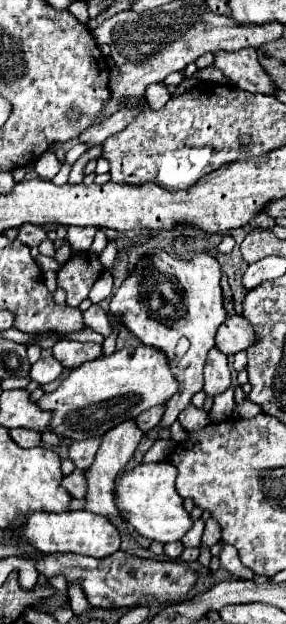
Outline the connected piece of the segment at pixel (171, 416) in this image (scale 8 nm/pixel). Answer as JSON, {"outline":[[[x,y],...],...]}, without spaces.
{"outline":[[[155,251],[153,255],[143,257],[139,261],[135,271],[125,279],[125,283],[111,297],[111,313],[121,313],[123,315],[123,325],[135,337],[139,337],[145,345],[155,347],[155,349],[165,353],[167,363],[171,367],[171,373],[173,373],[173,377],[179,383],[177,393],[169,399],[169,407],[165,407],[161,423],[153,431],[147,431],[147,435],[151,439],[157,439],[159,427],[171,427],[171,423],[181,413],[181,407],[189,405],[191,397],[197,391],[203,389],[203,363],[205,363],[205,357],[207,357],[209,349],[215,345],[217,329],[229,317],[229,313],[223,307],[223,295],[221,295],[219,281],[221,281],[219,263],[211,255],[207,255],[207,253],[195,255],[191,261],[185,261],[185,259],[179,259],[177,255],[169,255],[165,251]]]}

